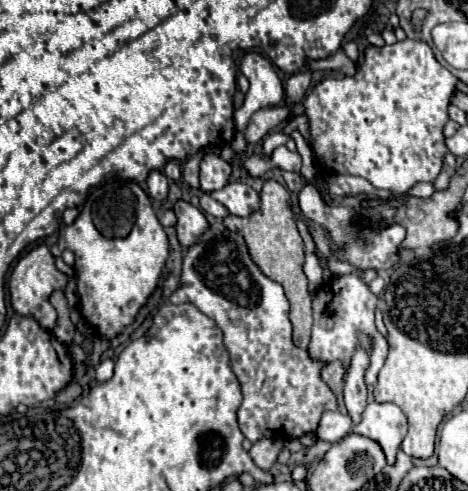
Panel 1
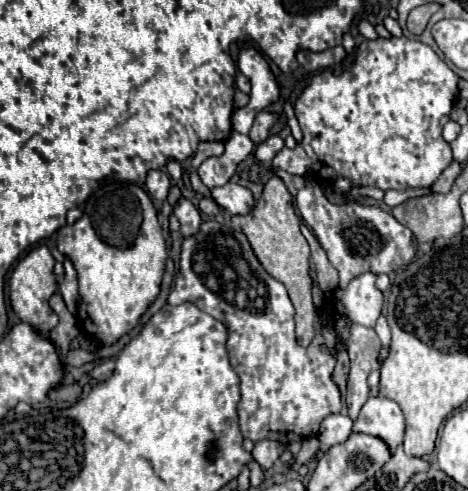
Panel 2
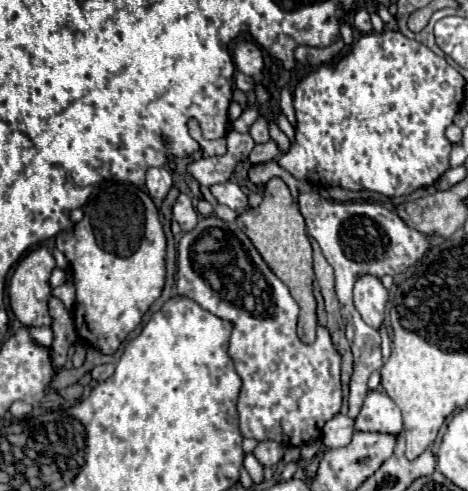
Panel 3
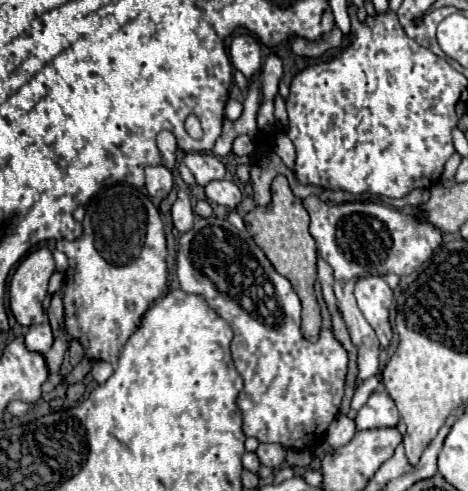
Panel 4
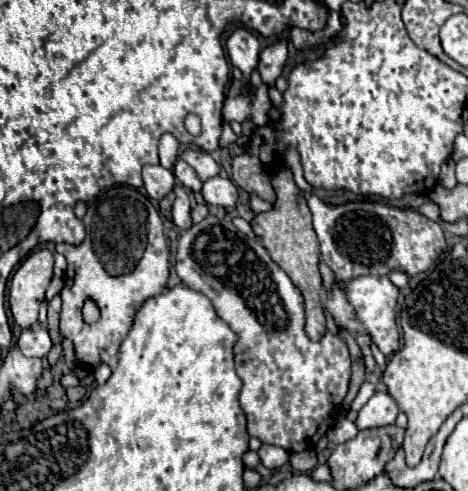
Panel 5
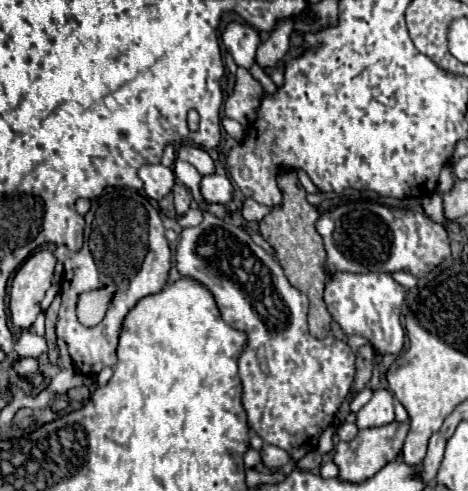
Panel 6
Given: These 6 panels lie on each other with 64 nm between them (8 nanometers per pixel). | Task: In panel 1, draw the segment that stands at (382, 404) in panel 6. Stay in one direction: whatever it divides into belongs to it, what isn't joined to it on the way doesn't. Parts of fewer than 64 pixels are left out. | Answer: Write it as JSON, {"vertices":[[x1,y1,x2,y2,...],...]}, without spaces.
{"vertices":[[372,400,372,402,368,402,368,406,362,414,362,422,356,424,352,428,352,432,376,440,382,446,388,464,392,464,392,460,396,458,396,452,406,436,406,416,392,402,382,404,382,402]]}

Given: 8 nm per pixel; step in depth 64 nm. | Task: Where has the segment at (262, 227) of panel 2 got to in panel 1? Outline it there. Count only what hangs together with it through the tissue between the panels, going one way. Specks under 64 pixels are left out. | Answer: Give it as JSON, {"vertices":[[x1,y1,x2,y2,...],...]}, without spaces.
{"vertices":[[266,180,262,188,260,208,246,218,228,216,226,224,240,232,248,244,252,260,260,266,260,270,284,286,284,292,290,300,290,320,294,326,294,344,306,348,310,344,310,330,312,330,312,296,308,292,308,278,304,274,304,242,298,234,290,192,276,180]]}

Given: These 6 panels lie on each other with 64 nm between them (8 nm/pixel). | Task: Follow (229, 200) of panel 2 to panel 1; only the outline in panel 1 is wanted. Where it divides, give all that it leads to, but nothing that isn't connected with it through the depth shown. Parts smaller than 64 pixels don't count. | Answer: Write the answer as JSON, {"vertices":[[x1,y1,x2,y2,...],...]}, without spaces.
{"vertices":[[230,182,224,188,210,192,210,196,222,206,226,206,230,214,236,216,250,216,256,208,260,208,258,194,248,184,240,182]]}

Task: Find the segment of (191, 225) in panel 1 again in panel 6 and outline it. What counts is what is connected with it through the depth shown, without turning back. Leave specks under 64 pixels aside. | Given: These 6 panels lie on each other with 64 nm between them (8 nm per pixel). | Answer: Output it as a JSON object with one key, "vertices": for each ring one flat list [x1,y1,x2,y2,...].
{"vertices":[[176,184,174,186,174,206,176,206,176,212,178,212,178,216,180,214,184,214,186,210,188,210,188,206,190,206,190,190,184,186,184,184]]}

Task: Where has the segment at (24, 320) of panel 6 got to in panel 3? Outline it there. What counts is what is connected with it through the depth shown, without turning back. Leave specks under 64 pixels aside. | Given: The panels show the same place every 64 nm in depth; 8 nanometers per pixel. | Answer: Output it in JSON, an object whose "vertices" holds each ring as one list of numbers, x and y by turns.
{"vertices":[[41,245,32,250,30,254,26,254,22,258,22,262,16,266,12,278,10,278,10,286,8,286,8,300,10,300,10,308,14,312,14,316,24,324,24,326,50,326,52,318,48,314,48,298,50,298,50,284,46,280,50,280,50,274,54,270,56,262,52,258,50,250]]}

